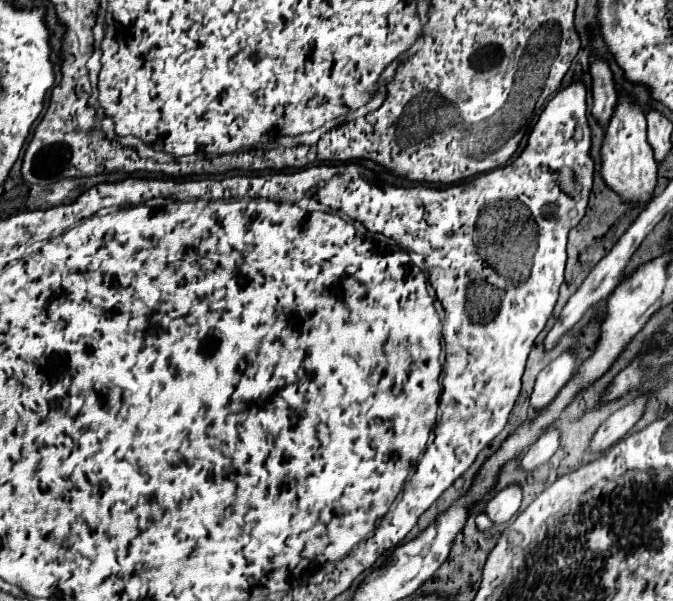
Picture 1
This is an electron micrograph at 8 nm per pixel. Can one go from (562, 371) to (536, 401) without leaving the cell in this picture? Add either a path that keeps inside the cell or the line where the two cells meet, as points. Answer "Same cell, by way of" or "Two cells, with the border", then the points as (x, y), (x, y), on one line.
Same cell, by way of (547, 386)

